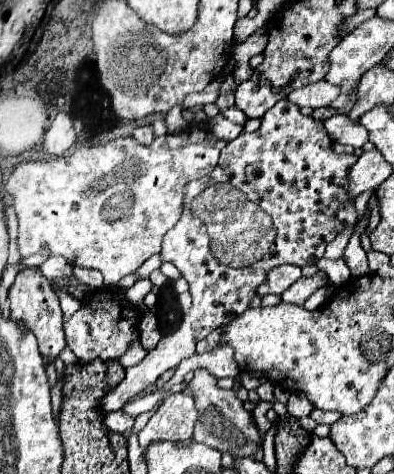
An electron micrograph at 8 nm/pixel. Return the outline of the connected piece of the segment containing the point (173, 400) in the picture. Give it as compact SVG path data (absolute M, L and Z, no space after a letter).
M178 392L178 394L168 394L160 408L154 412L150 422L140 430L138 440L140 440L140 450L142 458L146 458L148 444L152 442L162 442L162 440L172 440L172 442L182 442L192 438L194 424L196 424L196 408L194 408L194 398Z

